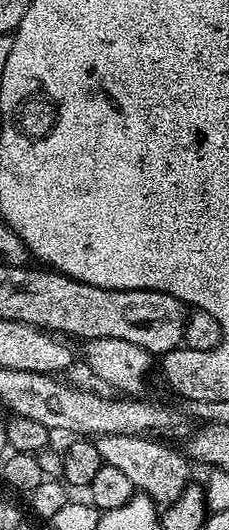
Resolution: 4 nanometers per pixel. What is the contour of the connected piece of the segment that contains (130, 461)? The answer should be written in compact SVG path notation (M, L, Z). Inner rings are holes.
M108 434L97 437L103 464L116 466L134 483L139 493L149 496L158 506L167 506L179 499L181 492L191 483L190 468L192 464L181 451L161 444L161 439L149 436L129 436L128 434Z

